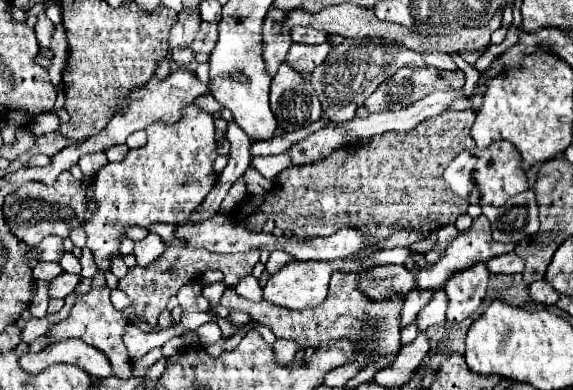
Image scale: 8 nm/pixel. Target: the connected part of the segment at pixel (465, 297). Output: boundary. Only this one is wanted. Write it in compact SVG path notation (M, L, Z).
M486 264L472 266L466 270L466 274L458 274L454 282L446 284L446 296L448 296L448 310L446 310L446 320L448 322L462 322L470 314L476 312L476 308L482 304L486 296L486 286L488 286L488 268Z

